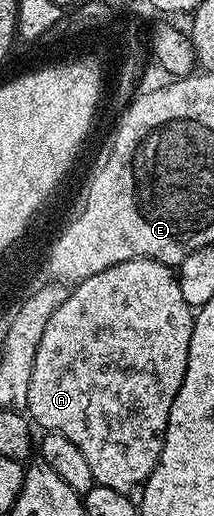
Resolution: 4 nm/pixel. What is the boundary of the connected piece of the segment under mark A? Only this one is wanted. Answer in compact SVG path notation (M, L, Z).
M133 259L111 265L103 269L103 273L95 273L76 284L70 290L67 301L63 301L63 305L59 305L59 309L51 313L47 329L43 329L43 341L39 341L39 353L35 353L35 369L31 369L31 389L27 392L28 418L36 426L38 423L41 429L63 433L63 437L68 437L73 444L79 445L79 450L83 452L83 458L93 474L94 484L98 487L131 492L136 486L144 484L159 461L167 421L171 417L171 405L175 405L175 393L179 393L179 385L183 385L187 373L195 318L194 308L189 307L187 301L183 301L183 289L179 289L177 277L178 272L172 266L153 259Z

